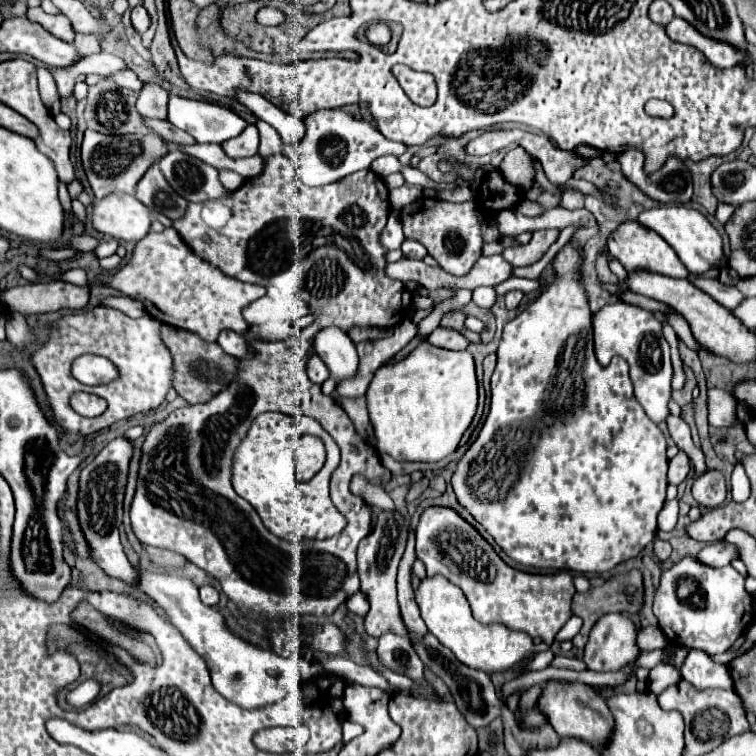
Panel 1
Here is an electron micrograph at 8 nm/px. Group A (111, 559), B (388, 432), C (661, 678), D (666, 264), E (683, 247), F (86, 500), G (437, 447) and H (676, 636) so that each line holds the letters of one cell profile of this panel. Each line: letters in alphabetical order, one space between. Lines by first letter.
A F
B G
C
D
E
H

